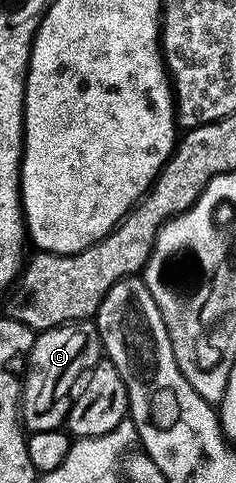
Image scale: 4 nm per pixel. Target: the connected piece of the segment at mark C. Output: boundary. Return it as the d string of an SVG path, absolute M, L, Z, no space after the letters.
M93 324L61 325L59 329L49 329L41 334L34 344L34 353L24 377L20 410L23 426L31 434L62 429L70 416L76 383L96 368L103 357L102 338Z

